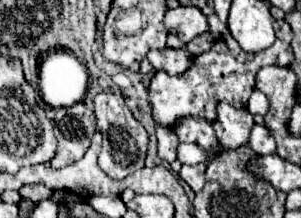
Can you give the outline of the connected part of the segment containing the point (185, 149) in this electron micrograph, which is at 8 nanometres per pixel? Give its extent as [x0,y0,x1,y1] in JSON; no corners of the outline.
[178,144,206,164]

